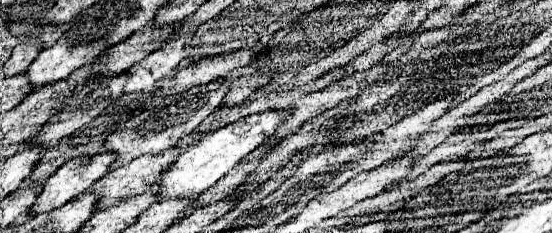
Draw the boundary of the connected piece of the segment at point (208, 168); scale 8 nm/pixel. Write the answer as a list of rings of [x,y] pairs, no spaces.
[[[280,109],[280,111],[264,111],[258,115],[248,115],[236,123],[230,123],[214,133],[208,133],[206,137],[202,137],[198,143],[190,145],[186,153],[182,153],[178,157],[178,161],[162,175],[160,179],[160,191],[162,191],[162,199],[166,197],[178,197],[178,195],[198,195],[206,189],[210,189],[220,177],[224,177],[226,173],[230,173],[230,169],[234,165],[238,165],[242,159],[246,159],[254,149],[258,149],[264,141],[268,141],[278,125],[282,121],[286,121],[290,115],[290,109]]]

